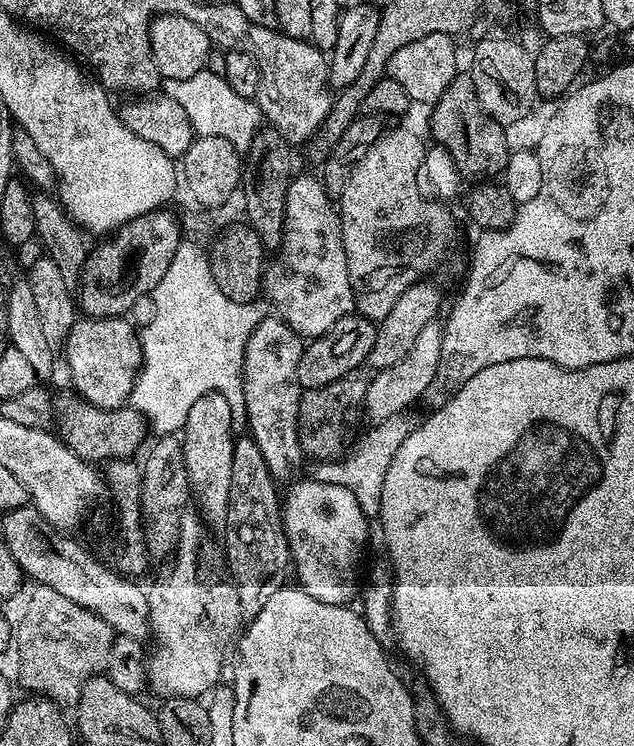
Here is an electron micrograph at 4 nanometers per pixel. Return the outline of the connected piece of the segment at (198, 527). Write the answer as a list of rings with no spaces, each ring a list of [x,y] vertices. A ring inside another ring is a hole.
[[[185,514],[180,519],[180,536],[176,540],[176,551],[170,557],[172,565],[146,588],[150,606],[148,627],[154,640],[156,636],[160,643],[147,657],[146,684],[159,698],[200,698],[210,693],[222,680],[224,647],[242,628],[235,584],[228,578],[208,580],[203,552],[205,521],[196,516]]]

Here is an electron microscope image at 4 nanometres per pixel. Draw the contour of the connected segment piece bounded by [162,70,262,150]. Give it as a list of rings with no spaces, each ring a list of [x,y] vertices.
[[[205,70],[190,78],[164,80],[162,88],[166,95],[178,102],[178,106],[182,106],[182,110],[186,110],[193,133],[226,138],[226,142],[233,144],[236,149],[246,150],[261,127],[260,105],[255,100],[242,98],[242,94],[234,94],[221,74]]]

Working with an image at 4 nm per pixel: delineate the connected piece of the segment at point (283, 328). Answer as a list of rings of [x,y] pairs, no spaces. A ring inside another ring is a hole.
[[[275,314],[265,315],[258,326],[250,334],[244,351],[244,416],[248,420],[247,431],[258,442],[258,450],[262,450],[262,458],[266,458],[266,466],[277,481],[283,482],[302,461],[300,443],[298,442],[298,406],[302,389],[298,382],[298,358],[302,358],[305,341],[297,332],[290,330],[285,320]]]

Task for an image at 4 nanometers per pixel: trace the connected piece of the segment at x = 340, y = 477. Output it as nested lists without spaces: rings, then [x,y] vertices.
[[[412,410],[400,412],[372,426],[374,428],[357,438],[356,445],[354,445],[354,440],[343,456],[335,460],[313,463],[312,472],[310,472],[311,479],[350,490],[354,494],[358,506],[369,518],[379,517],[382,482],[386,482],[386,470],[390,468],[394,454],[398,454],[398,446],[402,446],[402,442],[406,442],[406,438],[416,428],[418,416],[415,416],[414,412]]]

